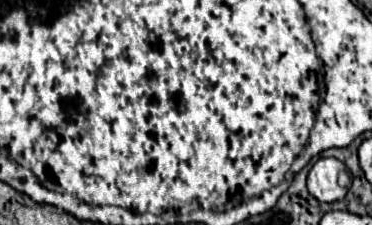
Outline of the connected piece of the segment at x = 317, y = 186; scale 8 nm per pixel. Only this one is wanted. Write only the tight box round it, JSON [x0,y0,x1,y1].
[307,157,347,203]

